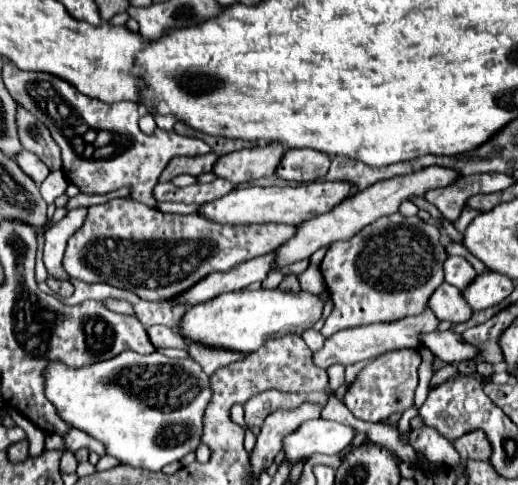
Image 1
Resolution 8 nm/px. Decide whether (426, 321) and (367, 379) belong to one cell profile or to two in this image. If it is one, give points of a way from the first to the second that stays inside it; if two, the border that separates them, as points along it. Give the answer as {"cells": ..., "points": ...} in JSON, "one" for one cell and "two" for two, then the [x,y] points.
{"cells":"two","points":[[371,360],[374,360],[375,358],[382,356],[384,353],[393,350],[405,348],[417,349]]}

